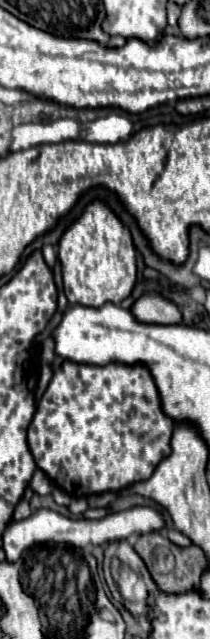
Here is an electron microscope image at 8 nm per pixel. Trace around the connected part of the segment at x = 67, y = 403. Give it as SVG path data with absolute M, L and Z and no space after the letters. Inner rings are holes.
M62 362L38 402L28 428L28 446L36 466L68 496L88 498L90 494L118 492L152 476L156 466L170 456L174 422L162 412L156 384L146 366L78 366Z

